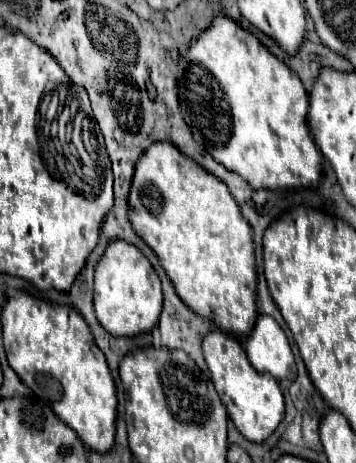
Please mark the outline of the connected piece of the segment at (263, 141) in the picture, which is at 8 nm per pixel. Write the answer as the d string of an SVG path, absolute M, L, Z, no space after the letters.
M216 18L216 22L204 30L204 34L198 38L198 42L194 46L190 46L190 50L186 52L186 56L182 56L182 64L178 66L178 90L180 90L180 110L184 114L184 120L188 122L192 134L194 134L194 140L220 164L224 164L228 170L240 174L246 184L252 188L252 190L260 190L260 188L266 188L266 190L282 190L282 188L316 188L318 182L320 182L320 176L322 176L322 152L318 150L310 130L308 130L308 124L306 124L306 118L308 118L308 94L300 82L300 78L296 74L292 74L288 70L288 66L278 60L274 54L270 54L260 42L256 36L252 36L250 32L242 30L238 24L234 24L230 18Z

